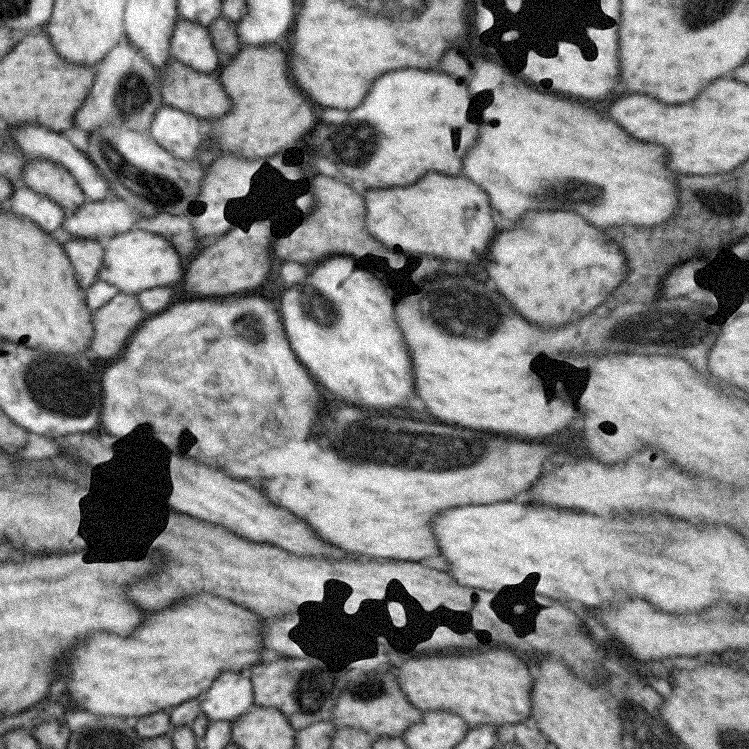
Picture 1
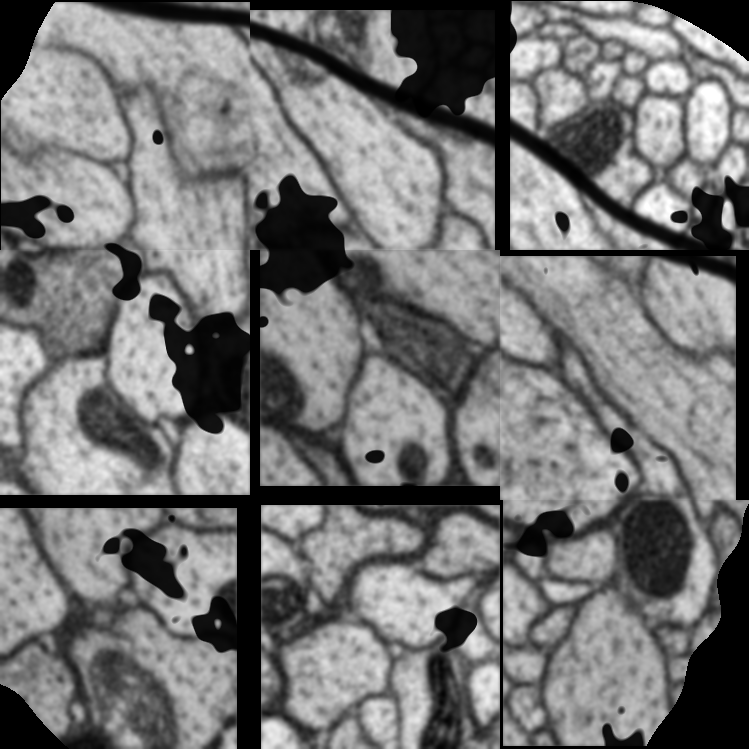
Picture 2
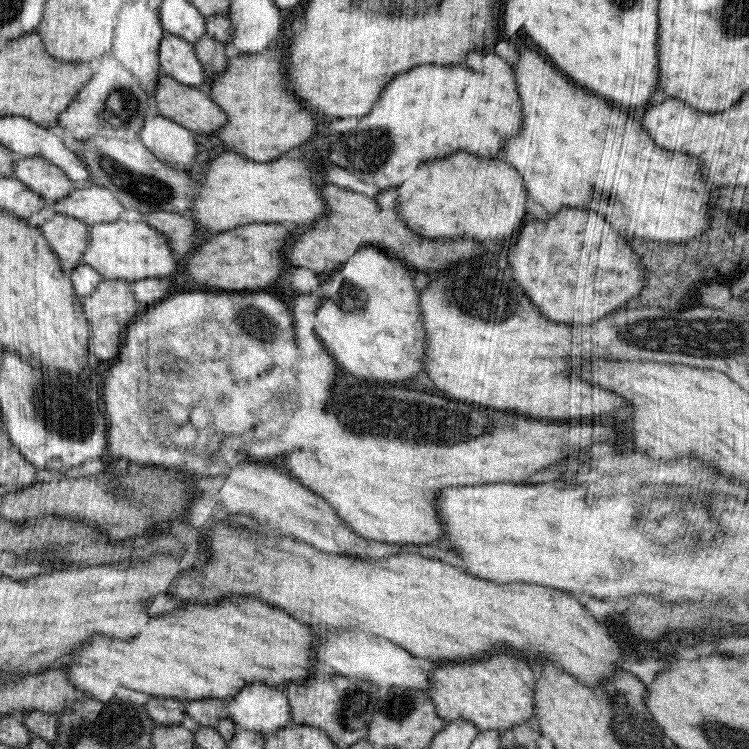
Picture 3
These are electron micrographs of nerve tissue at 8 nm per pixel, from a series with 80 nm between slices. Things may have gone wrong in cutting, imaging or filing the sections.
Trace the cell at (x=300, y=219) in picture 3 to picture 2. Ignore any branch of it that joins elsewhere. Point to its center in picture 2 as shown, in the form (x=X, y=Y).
(x=403, y=605)

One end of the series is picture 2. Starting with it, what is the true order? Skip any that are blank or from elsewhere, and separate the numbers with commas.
2, 1, 3

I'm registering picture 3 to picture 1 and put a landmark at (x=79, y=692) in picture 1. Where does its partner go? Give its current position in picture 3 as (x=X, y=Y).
(x=68, y=676)

